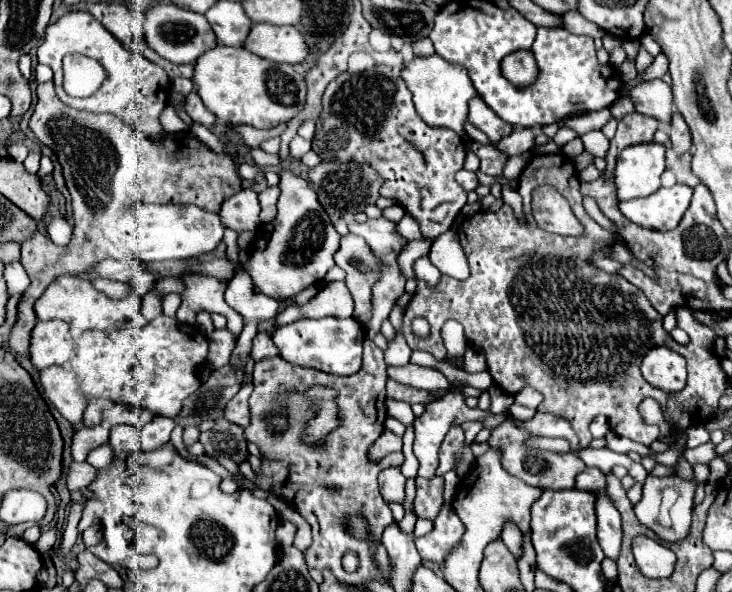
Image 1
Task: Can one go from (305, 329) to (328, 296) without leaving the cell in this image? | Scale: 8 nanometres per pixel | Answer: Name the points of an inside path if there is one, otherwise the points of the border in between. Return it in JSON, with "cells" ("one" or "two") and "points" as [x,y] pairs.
{"cells":"two","points":[[276,329],[281,328],[282,326],[287,326],[292,322],[297,322],[303,319],[322,319],[329,317],[344,319],[353,317]]}

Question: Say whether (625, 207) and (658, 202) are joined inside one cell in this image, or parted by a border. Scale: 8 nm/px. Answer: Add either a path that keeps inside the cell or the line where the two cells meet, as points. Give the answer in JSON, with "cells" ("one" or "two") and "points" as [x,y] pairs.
{"cells":"one","points":[[641,209]]}

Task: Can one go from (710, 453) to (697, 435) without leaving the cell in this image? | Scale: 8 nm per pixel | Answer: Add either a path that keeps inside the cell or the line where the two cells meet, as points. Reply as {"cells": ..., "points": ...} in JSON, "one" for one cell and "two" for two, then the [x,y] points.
{"cells":"two","points":[[689,451],[710,441]]}

